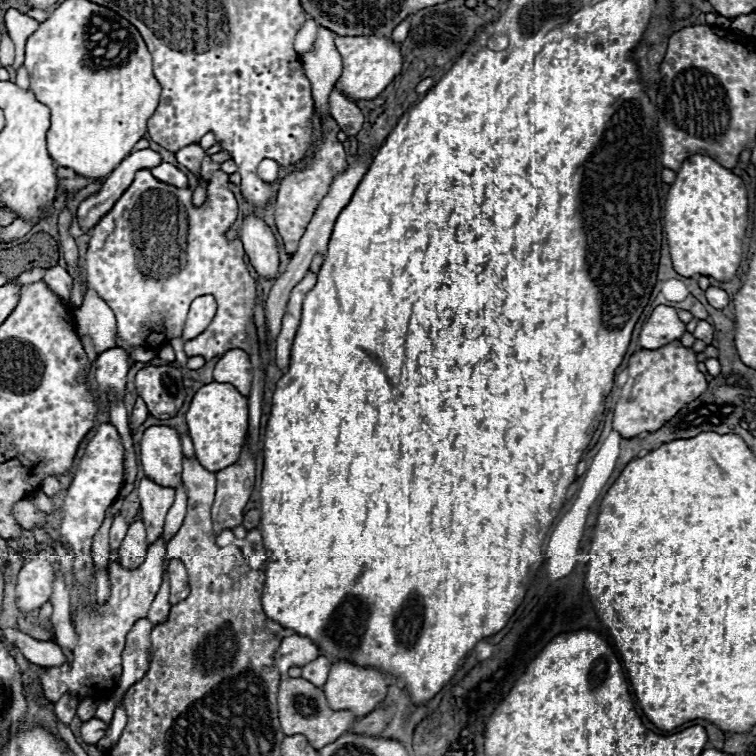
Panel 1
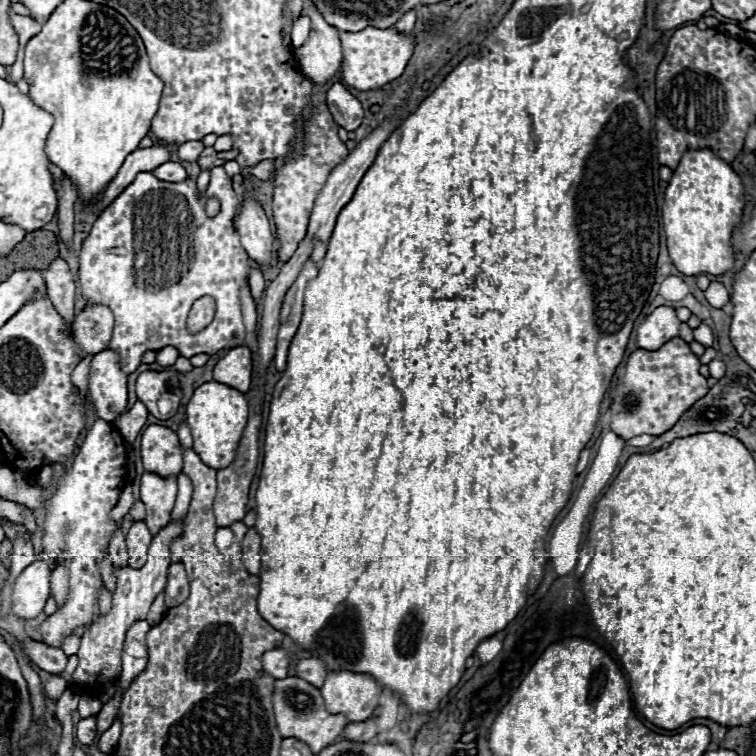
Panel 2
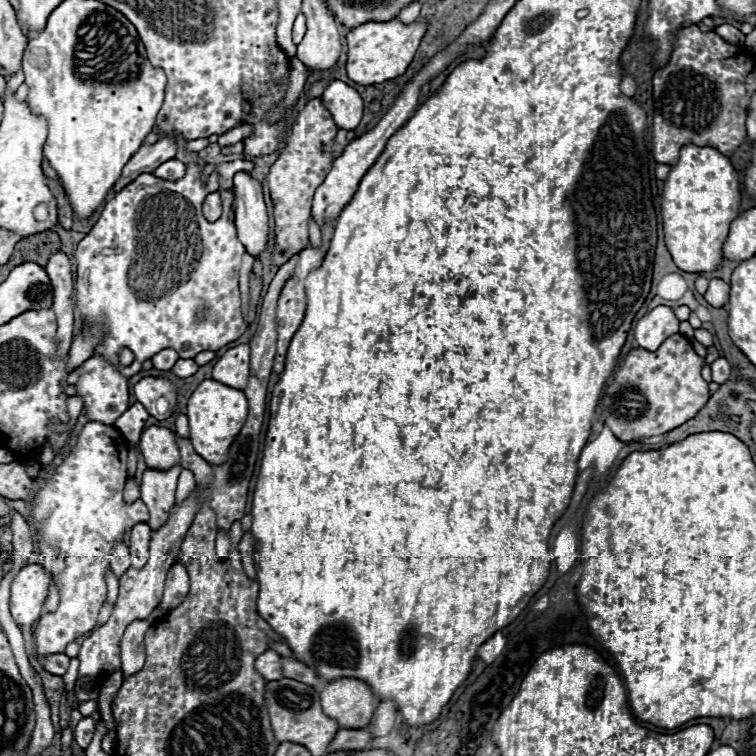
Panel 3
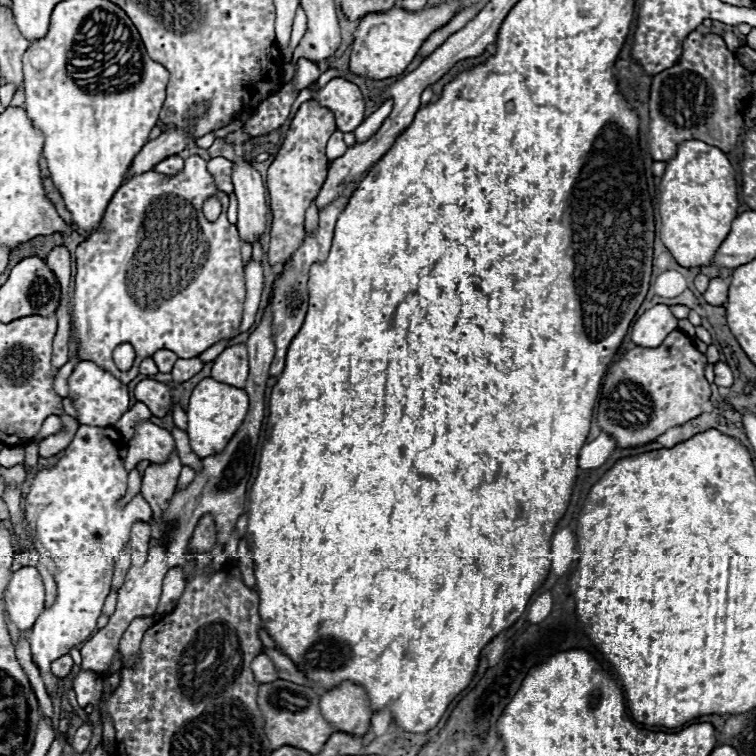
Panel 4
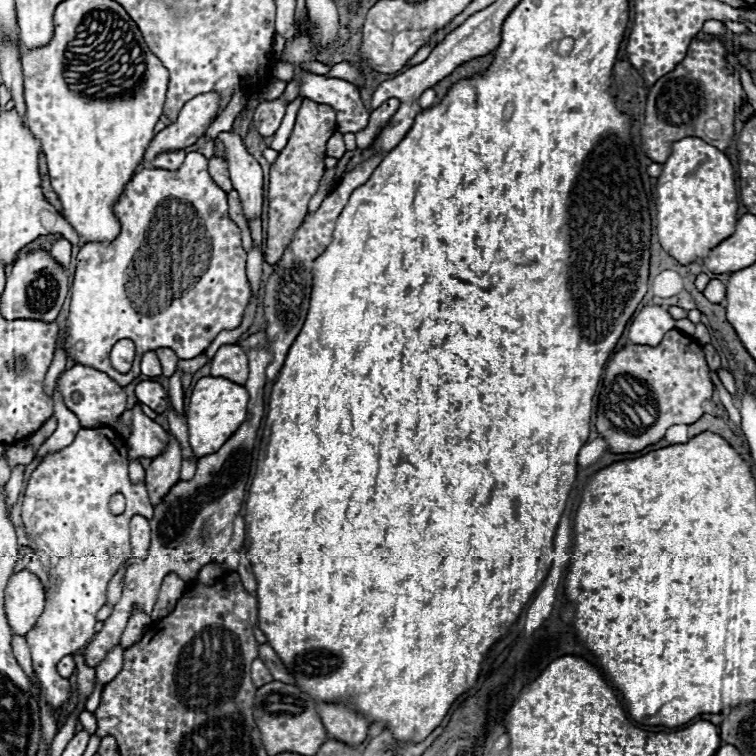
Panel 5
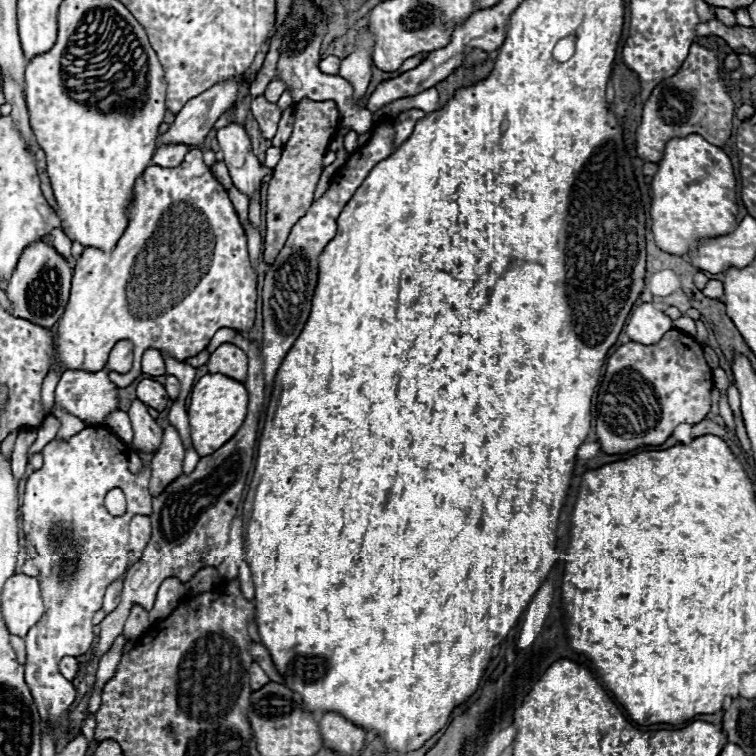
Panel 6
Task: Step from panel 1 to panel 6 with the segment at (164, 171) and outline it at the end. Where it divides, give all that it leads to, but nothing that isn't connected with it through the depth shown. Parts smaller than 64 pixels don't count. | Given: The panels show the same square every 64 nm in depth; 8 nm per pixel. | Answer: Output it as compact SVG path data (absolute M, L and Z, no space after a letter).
M162 144L162 146L158 146L152 162L156 166L174 168L174 166L178 166L184 160L186 152L188 152L188 146L186 144Z

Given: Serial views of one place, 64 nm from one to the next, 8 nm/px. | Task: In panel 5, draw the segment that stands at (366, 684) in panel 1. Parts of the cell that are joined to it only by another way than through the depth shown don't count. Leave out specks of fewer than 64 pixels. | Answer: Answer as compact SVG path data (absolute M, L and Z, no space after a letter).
M322 704L320 718L330 740L338 740L352 748L366 740L368 720L362 720L362 716L350 712L350 708L342 708L340 704Z

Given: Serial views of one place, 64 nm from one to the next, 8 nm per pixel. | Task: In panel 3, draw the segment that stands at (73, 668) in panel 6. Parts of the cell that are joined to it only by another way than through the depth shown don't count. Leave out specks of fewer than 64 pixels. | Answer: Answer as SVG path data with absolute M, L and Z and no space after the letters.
M52 654L44 660L40 660L42 666L50 672L50 674L56 674L56 676L64 676L68 664L70 664L70 658L66 654Z

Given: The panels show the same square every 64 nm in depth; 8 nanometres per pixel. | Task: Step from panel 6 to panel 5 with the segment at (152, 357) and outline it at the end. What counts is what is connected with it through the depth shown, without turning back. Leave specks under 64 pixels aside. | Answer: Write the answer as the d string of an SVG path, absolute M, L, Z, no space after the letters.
M148 352L148 354L142 356L142 374L146 374L146 376L160 376L162 374L160 360L152 352Z

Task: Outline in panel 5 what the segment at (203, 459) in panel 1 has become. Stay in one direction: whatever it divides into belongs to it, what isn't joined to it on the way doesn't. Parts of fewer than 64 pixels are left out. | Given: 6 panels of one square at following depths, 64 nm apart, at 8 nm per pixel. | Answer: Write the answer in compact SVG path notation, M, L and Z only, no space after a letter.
M206 376L200 378L192 390L190 404L186 410L188 418L188 430L190 430L190 444L198 458L214 454L244 422L246 418L246 406L248 406L248 392L244 386L234 384L222 376Z

